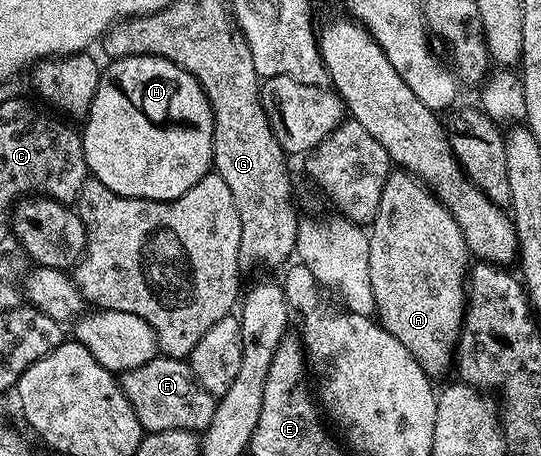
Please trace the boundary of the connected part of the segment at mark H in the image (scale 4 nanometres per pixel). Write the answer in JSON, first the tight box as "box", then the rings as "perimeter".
{"box":[81,54,215,202],"perimeter":[[[146,54],[108,61],[81,126],[90,177],[117,196],[168,202],[213,170],[215,117],[206,92],[173,60]]]}

